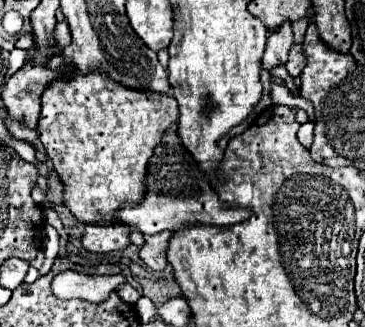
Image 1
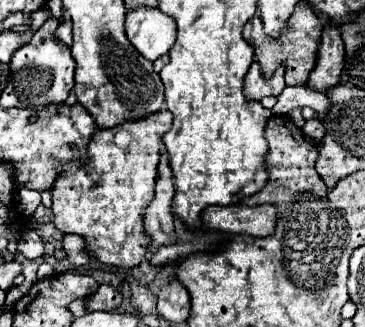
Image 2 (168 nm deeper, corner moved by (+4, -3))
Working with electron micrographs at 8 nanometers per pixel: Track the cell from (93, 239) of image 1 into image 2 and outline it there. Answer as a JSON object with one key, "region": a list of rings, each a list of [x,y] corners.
{"region":[[[66,234],[66,236],[62,238],[62,248],[64,248],[64,252],[66,252],[68,262],[70,262],[74,268],[82,268],[84,264],[90,262],[88,252],[84,250],[84,240],[80,240],[80,236],[76,236],[76,234]]]}

